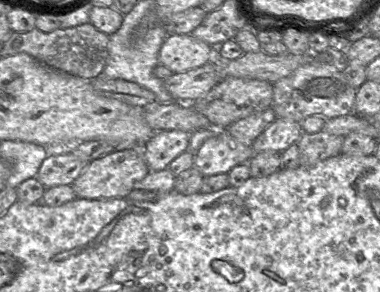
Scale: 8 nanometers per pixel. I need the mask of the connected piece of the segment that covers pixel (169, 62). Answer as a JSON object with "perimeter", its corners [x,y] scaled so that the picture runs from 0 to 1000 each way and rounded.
{"perimeter":[[[445,116],[416,205],[455,250],[479,250],[561,209],[561,161],[500,116]]]}

